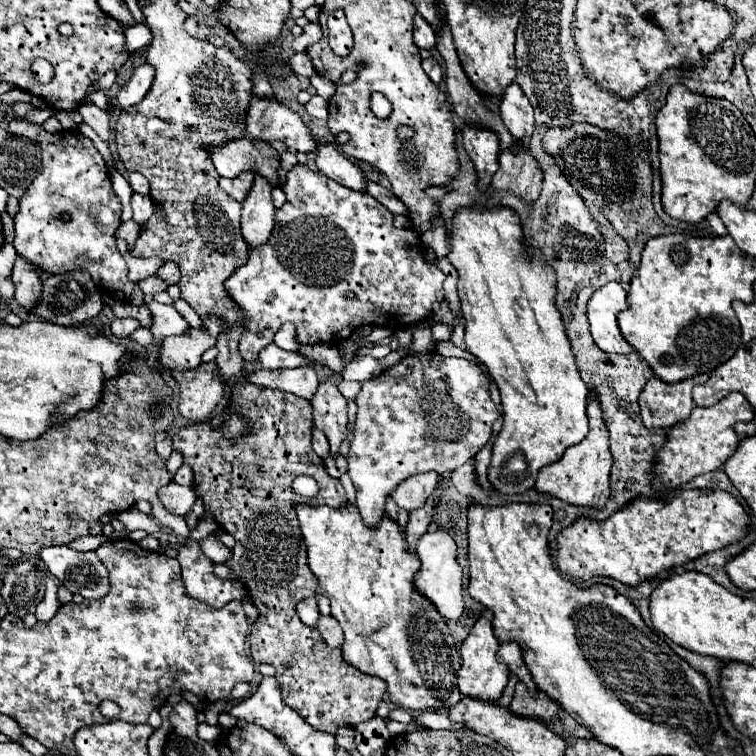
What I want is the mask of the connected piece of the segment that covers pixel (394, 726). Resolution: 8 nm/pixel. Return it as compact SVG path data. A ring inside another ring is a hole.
M413 720L409 724L397 721L388 721L387 728L393 737L397 735L405 735L405 733L411 733L415 731L415 729L427 729L426 727L423 727L421 724L419 724L419 722L416 720Z

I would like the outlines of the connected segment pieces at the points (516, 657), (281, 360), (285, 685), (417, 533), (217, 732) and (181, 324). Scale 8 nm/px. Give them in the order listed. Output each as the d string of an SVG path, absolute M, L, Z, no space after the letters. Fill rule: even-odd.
M517 641L501 643L501 647L499 647L499 661L505 663L505 665L511 669L511 673L515 673L529 689L537 687L537 685L533 683L531 671L527 669L527 665L525 665L525 661L523 661L523 651L521 651L521 645L517 645Z
M275 343L267 345L265 351L259 353L259 363L263 369L281 369L281 367L297 367L297 365L315 365L315 361L299 355L279 349Z
M239 381L233 387L233 395L229 397L229 409L237 413L245 413L245 419L253 423L253 431L237 441L227 441L221 433L223 413L213 415L205 423L193 423L189 427L179 429L173 435L173 447L183 455L183 463L193 469L193 489L197 497L203 499L205 511L211 513L217 523L237 539L233 547L233 559L229 559L229 567L243 579L243 583L251 589L251 599L255 607L261 611L261 617L253 623L249 643L251 643L251 657L255 663L271 663L277 673L275 679L281 685L283 701L295 709L311 727L335 735L343 725L359 725L375 717L377 705L385 699L387 687L385 681L379 677L361 673L357 667L349 665L341 649L331 649L319 635L317 629L307 627L297 617L297 603L315 595L317 591L317 577L307 565L307 551L303 543L303 535L299 531L297 517L291 517L291 507L295 503L307 505L329 505L329 507L343 507L347 503L345 489L339 479L327 473L323 459L315 455L311 449L311 431L313 431L313 407L307 399L297 397L293 393L285 393L279 389L265 389L261 385ZM299 475L311 475L319 483L317 497L301 497L293 491L291 483Z
M425 503L421 509L415 509L409 513L409 523L405 527L407 533L407 543L409 543L409 551L415 551L415 543L417 539L427 531L429 523L431 523L431 515L433 515L433 505Z
M205 721L199 725L199 735L205 739L205 741L217 741L221 735L223 735L223 729L219 727L219 725L215 725L215 727L211 727L211 725L207 725Z
M157 301L147 303L147 307L153 313L153 327L151 333L155 335L157 347L161 347L161 341L165 341L171 335L181 335L185 333L185 329L189 329L189 323L183 319L183 315L177 313L175 307L171 305L161 305Z

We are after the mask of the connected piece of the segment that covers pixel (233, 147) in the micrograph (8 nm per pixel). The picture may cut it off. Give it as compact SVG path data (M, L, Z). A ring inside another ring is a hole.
M233 139L221 145L209 145L207 153L221 177L237 177L243 171L257 171L271 183L277 183L277 167L279 167L279 153L265 141L259 139Z

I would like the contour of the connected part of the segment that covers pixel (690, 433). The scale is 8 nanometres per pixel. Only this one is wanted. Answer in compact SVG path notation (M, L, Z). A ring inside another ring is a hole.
M731 393L723 403L713 407L695 407L691 417L677 423L667 431L667 443L655 461L655 485L657 489L677 489L697 475L705 475L713 469L721 469L725 461L737 451L739 439L735 435L737 421L753 421L755 411L741 393Z

